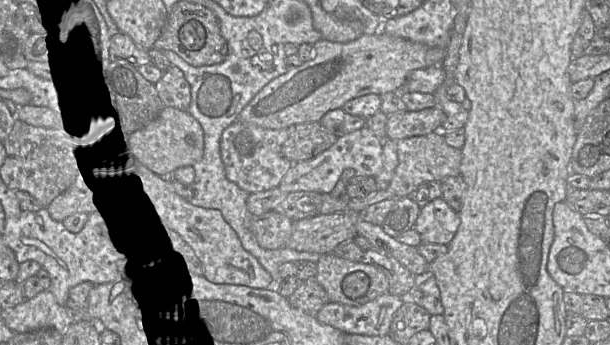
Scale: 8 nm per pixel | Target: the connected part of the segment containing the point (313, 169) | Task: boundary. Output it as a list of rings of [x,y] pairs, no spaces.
[[[367,127],[342,135],[318,156],[294,163],[277,187],[286,195],[293,192],[330,193],[345,169],[354,170],[356,176],[374,178],[383,167],[382,144],[383,140],[377,138]]]

